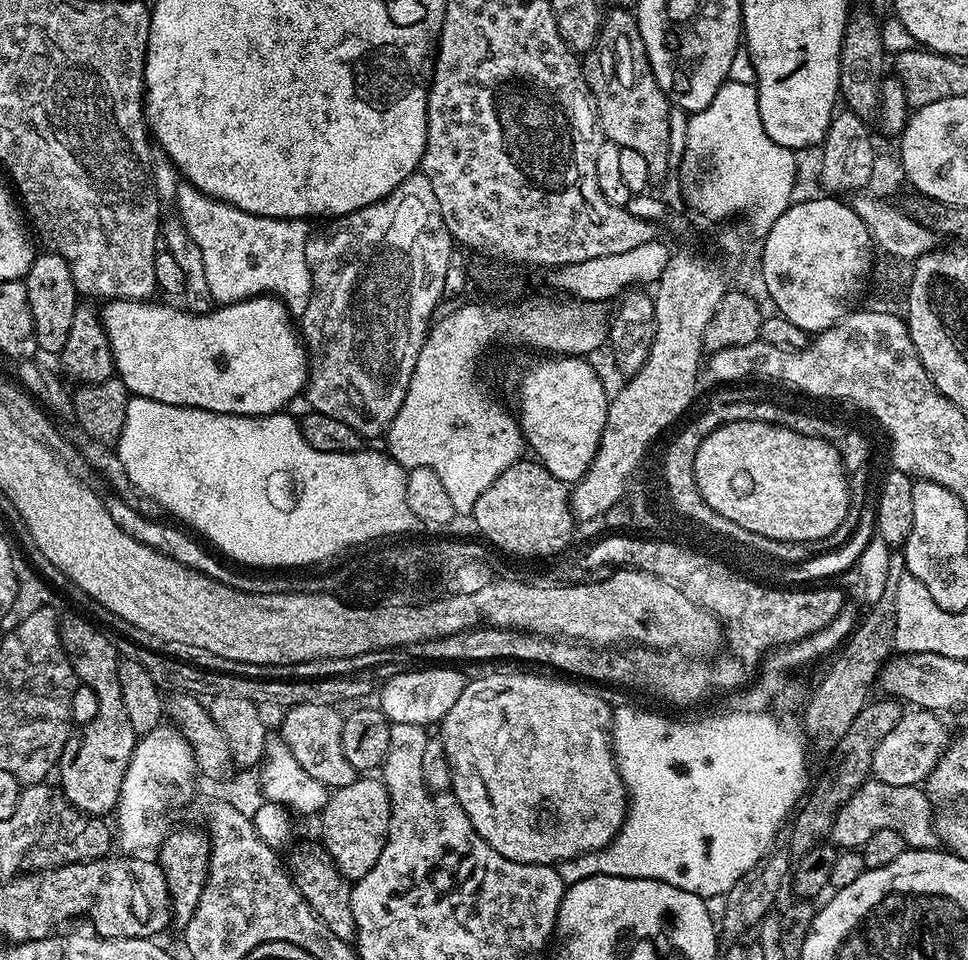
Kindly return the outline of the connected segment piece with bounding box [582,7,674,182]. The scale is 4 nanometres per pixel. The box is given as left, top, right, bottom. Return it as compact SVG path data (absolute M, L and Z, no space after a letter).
M613 7L611 11L603 17L596 44L582 60L584 77L600 117L600 131L621 148L630 147L642 154L652 182L664 180L674 155L668 117L670 105L654 78L635 11L627 7Z

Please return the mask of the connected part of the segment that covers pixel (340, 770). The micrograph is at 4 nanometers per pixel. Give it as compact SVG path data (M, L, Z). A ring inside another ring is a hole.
M294 705L283 713L284 721L280 724L279 735L284 744L290 750L293 760L296 761L296 767L300 771L310 774L318 782L322 782L325 789L335 790L342 786L350 786L350 782L358 779L358 773L350 762L346 762L346 754L342 754L342 726L344 725L344 716L339 707L330 705Z

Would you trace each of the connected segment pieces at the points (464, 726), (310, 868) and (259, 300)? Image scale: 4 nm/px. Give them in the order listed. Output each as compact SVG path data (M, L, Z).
M532 670L530 672L492 672L489 676L480 676L477 680L469 679L465 683L462 695L459 696L458 702L454 702L454 706L450 706L450 714L446 714L444 719L438 725L438 738L442 742L442 746L446 750L446 758L450 762L450 770L452 771L451 793L455 796L458 803L462 806L462 810L466 810L466 818L470 818L470 822L474 826L474 830L478 830L478 834L486 843L494 850L498 850L498 854L502 854L502 858L510 858L514 862L522 862L523 864L551 864L558 866L564 860L573 860L576 856L588 856L589 854L599 853L600 849L605 848L607 844L617 836L620 828L624 825L624 820L628 816L628 791L624 789L624 783L620 777L620 772L616 768L616 758L612 750L612 742L610 739L610 729L612 727L613 709L608 708L608 704L600 696L595 696L592 692L587 692L579 683L573 682L568 678L557 678L555 675L535 676Z
M323 843L300 844L286 856L286 867L296 889L310 906L310 910L326 926L326 930L338 934L338 938L349 942L356 939L356 923L354 922L354 906L352 905L353 881L345 878L338 866L330 858Z
M271 295L252 296L248 300L239 300L237 304L221 304L213 307L208 313L192 315L183 307L171 308L168 304L156 304L152 300L108 300L105 308L99 309L100 320L104 324L104 333L108 335L112 362L115 375L128 387L132 396L150 398L154 402L162 402L170 406L187 406L187 408L201 408L211 412L222 414L234 414L235 416L269 416L275 412L287 409L288 403L295 396L303 393L308 383L308 349L304 341L298 335L297 325L284 305L283 300Z

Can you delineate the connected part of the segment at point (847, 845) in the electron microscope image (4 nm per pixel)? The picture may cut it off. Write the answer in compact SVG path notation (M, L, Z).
M875 778L859 788L838 810L832 826L831 843L840 850L859 850L863 848L870 834L878 834L878 830L894 830L904 840L905 845L912 850L932 850L937 847L938 837L936 825L932 819L932 807L928 801L928 793L923 787L890 786Z

